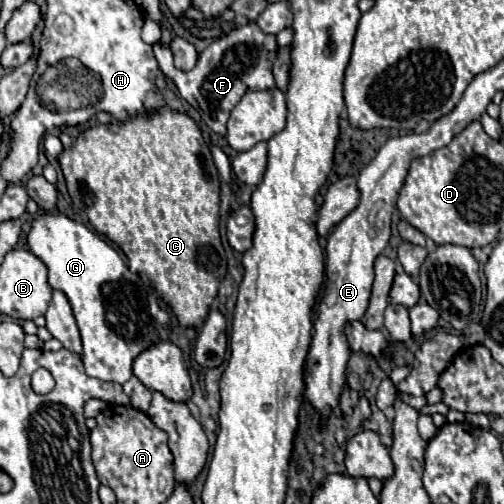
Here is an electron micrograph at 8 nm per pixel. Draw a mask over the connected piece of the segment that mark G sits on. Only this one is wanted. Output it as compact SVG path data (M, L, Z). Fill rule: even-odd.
M41 214L31 226L27 242L31 252L45 262L49 270L49 286L53 290L61 290L73 308L73 316L83 338L81 360L85 364L85 372L99 380L125 384L131 378L133 360L145 348L167 340L165 332L171 326L171 320L161 306L161 300L153 286L149 282L143 282L139 274L133 274L121 260L121 256L105 240L101 240L87 226L67 218L65 214Z

